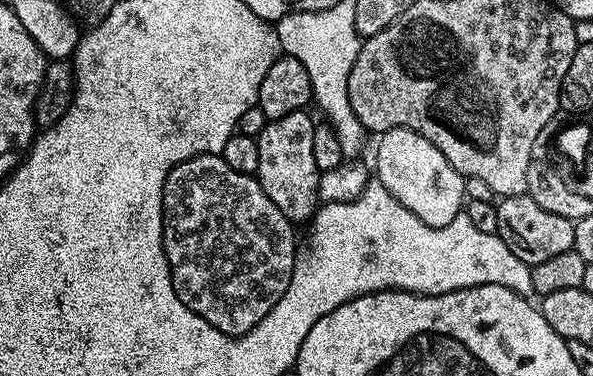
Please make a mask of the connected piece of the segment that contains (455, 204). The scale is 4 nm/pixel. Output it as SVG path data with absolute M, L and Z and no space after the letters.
M407 128L389 130L376 139L377 141L377 174L376 177L423 224L428 226L446 226L455 220L457 214L462 213L467 201L465 194L466 179L453 167L419 132L411 132Z

